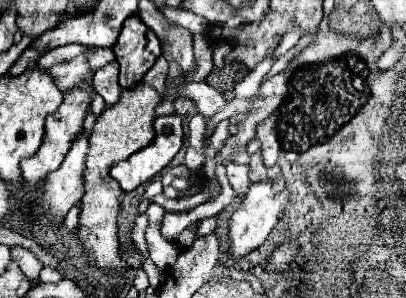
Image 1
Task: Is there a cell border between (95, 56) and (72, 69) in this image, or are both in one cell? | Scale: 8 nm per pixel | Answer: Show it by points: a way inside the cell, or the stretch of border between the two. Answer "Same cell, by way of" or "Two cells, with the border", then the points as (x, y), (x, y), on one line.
Two cells, with the border (83, 52), (87, 55), (87, 62), (90, 64), (90, 67), (94, 71)

